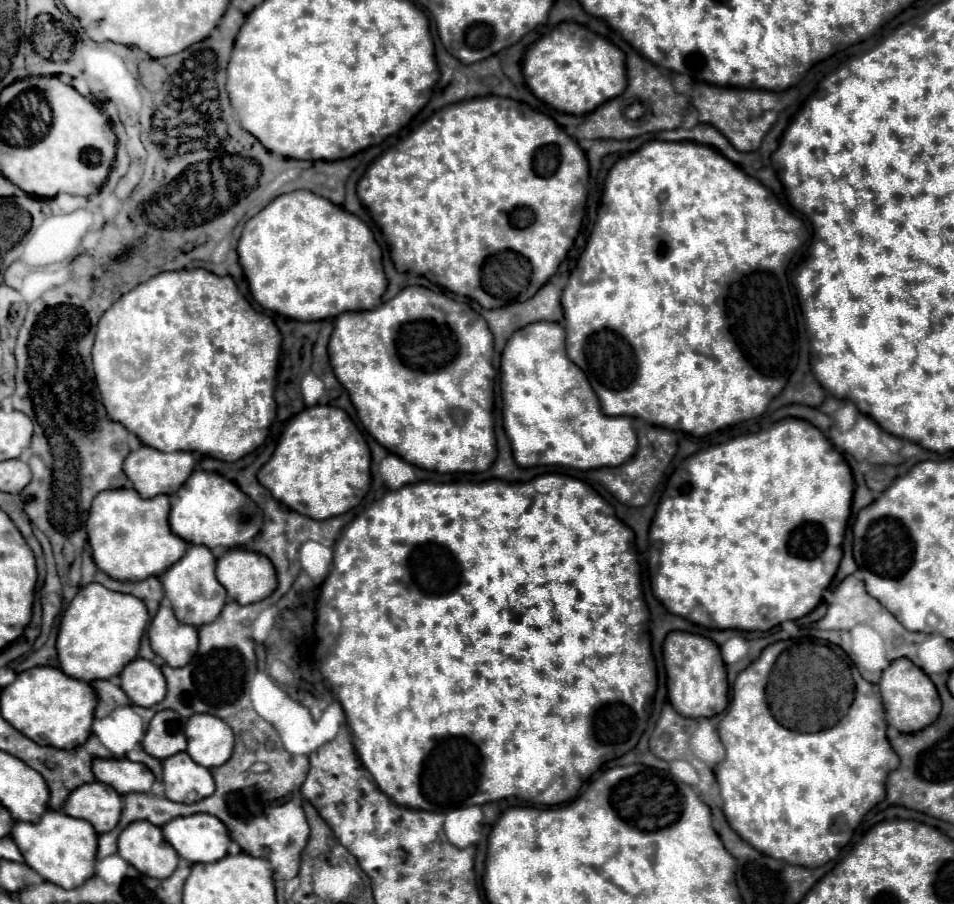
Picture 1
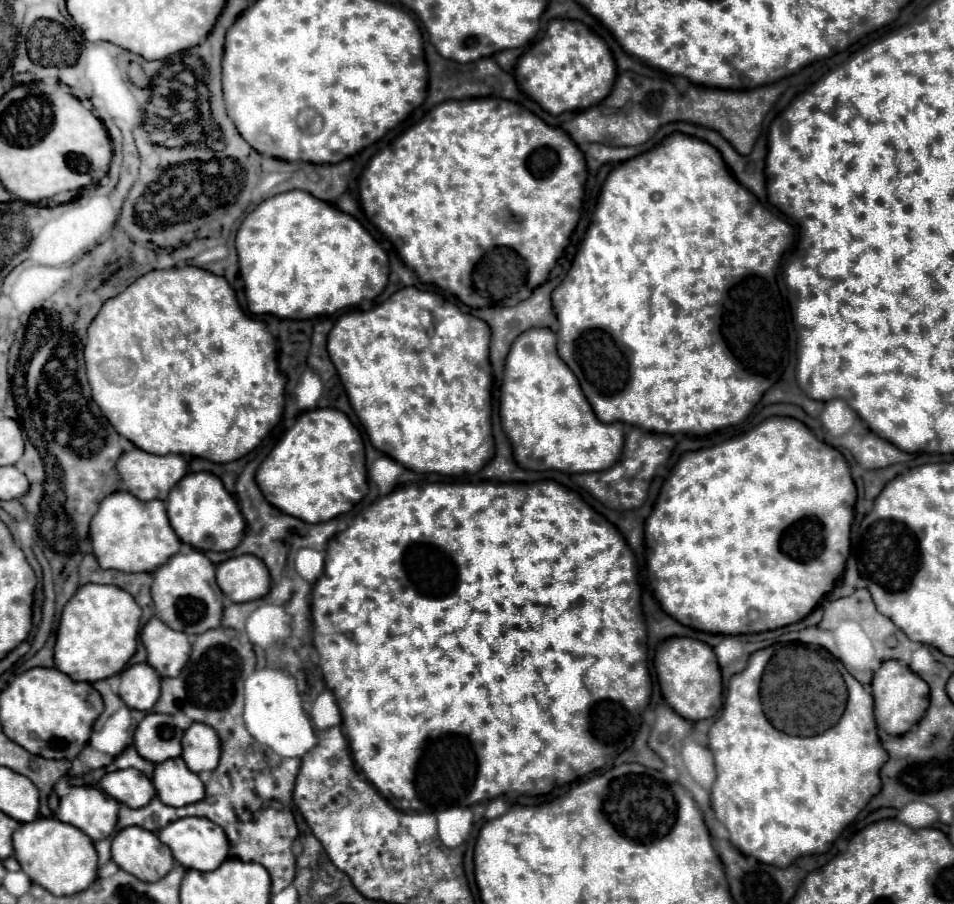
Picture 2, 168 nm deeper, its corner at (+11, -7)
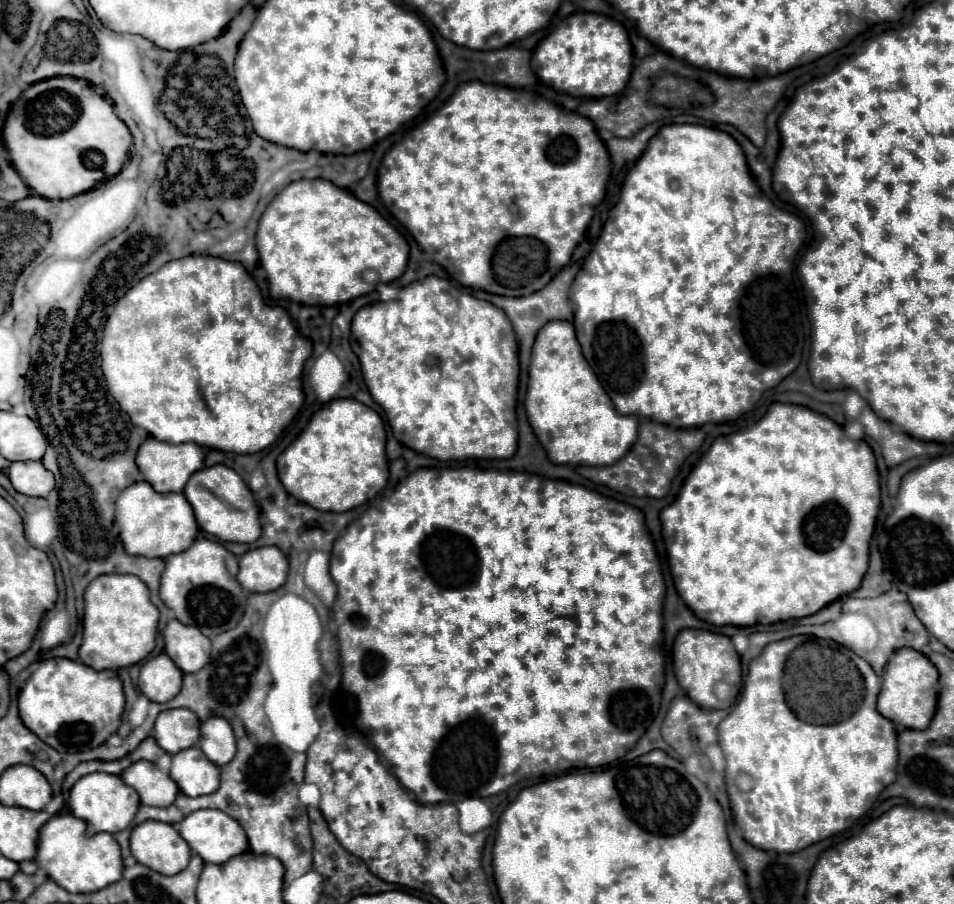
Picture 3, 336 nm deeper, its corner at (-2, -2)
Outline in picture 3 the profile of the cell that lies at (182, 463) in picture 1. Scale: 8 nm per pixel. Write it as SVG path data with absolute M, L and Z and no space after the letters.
M147 438L139 450L137 450L137 466L143 474L143 478L157 490L157 492L181 492L183 486L187 484L187 478L203 468L203 458L205 452L201 446L193 444L193 442L185 442L185 444L167 444L167 442L159 442L155 438Z

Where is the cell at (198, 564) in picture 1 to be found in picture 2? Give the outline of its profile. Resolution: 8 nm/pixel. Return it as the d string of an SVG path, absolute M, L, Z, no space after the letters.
M192 549L190 553L178 553L170 557L152 573L152 577L152 599L156 617L160 617L170 629L184 631L188 635L202 635L204 631L220 627L224 595L216 585L216 567L202 551Z

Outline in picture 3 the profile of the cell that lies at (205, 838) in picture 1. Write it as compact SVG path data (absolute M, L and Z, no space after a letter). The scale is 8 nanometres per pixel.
M195 810L187 818L179 822L179 834L189 844L193 852L197 852L203 862L211 864L225 864L237 854L243 854L247 850L247 836L245 830L239 826L237 820L227 816L221 810Z

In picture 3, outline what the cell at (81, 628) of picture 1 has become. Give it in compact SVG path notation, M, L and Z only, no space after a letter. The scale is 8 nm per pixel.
M103 574L85 590L83 642L79 660L93 670L119 670L141 662L153 648L157 636L159 610L149 600L147 586L131 574Z

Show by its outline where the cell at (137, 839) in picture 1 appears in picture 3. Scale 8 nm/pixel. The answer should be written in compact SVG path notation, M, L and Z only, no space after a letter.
M147 820L143 824L137 824L131 832L129 844L131 854L139 864L165 876L173 876L185 870L191 858L187 842L171 824L165 822Z

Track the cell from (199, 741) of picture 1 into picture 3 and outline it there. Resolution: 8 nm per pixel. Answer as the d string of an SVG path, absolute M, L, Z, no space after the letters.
M219 716L205 720L201 724L199 748L217 766L231 762L231 758L235 756L235 734L231 730L231 724Z

